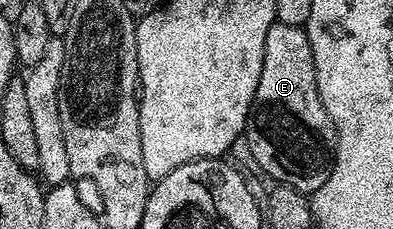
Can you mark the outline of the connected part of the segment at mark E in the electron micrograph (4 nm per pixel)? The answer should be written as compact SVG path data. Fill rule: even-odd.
M279 22L266 30L266 46L262 58L262 74L258 78L258 90L252 99L252 111L248 114L246 140L256 164L276 184L289 184L299 192L311 194L330 178L332 162L336 159L336 127L322 106L322 98L316 85L316 67L310 38L304 28L286 26Z

